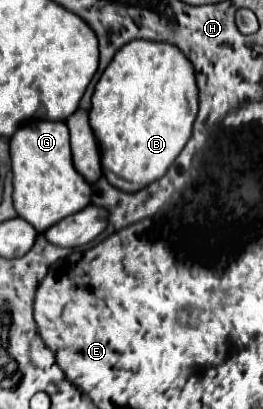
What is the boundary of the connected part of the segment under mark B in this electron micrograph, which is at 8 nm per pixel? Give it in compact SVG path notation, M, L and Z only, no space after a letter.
M134 40L122 46L100 76L90 108L104 178L122 192L138 192L160 180L192 134L198 90L192 66L176 46Z

